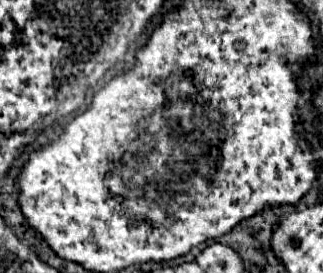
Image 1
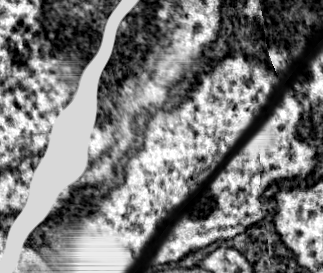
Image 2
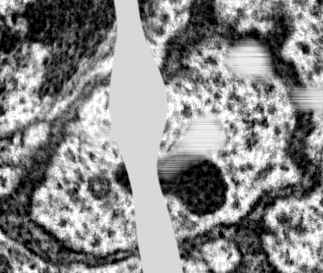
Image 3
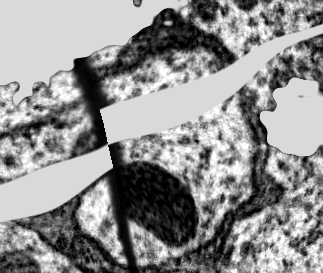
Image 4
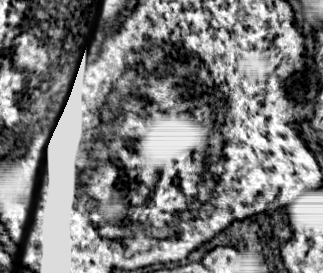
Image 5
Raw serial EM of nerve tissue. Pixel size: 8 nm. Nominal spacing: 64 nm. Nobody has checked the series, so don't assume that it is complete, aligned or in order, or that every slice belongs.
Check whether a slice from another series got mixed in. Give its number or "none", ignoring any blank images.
none

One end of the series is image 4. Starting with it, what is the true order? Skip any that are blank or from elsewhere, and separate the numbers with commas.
4, 3, 2, 1, 5

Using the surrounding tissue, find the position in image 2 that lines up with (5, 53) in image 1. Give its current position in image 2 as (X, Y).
(7, 70)

